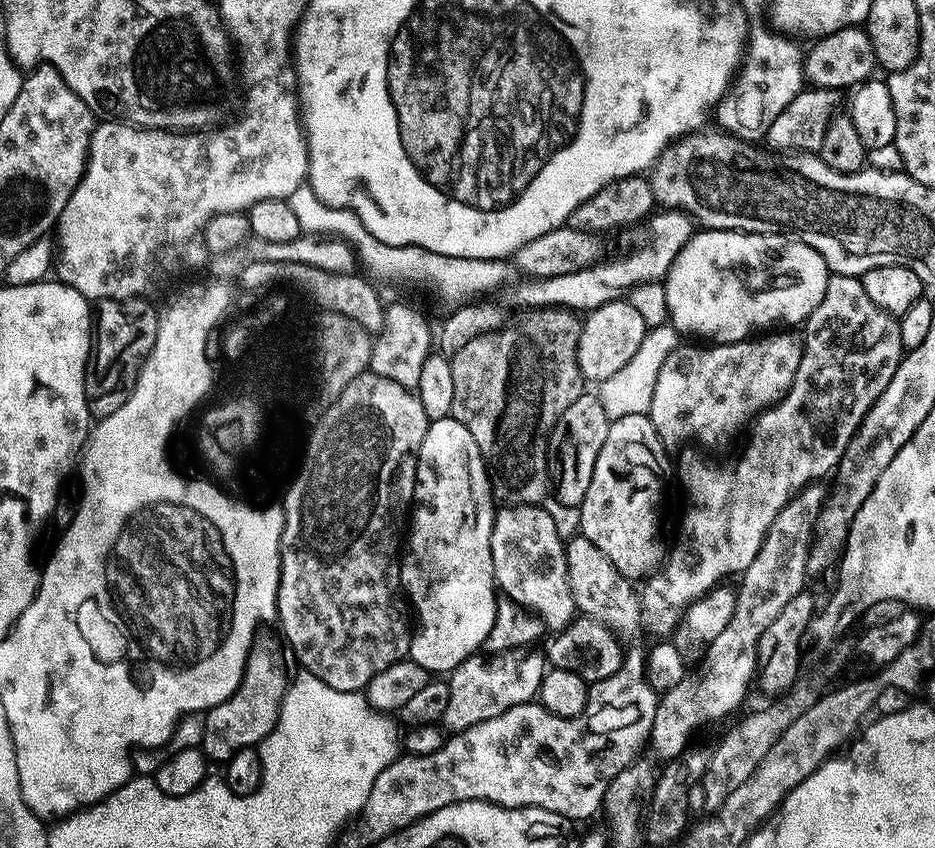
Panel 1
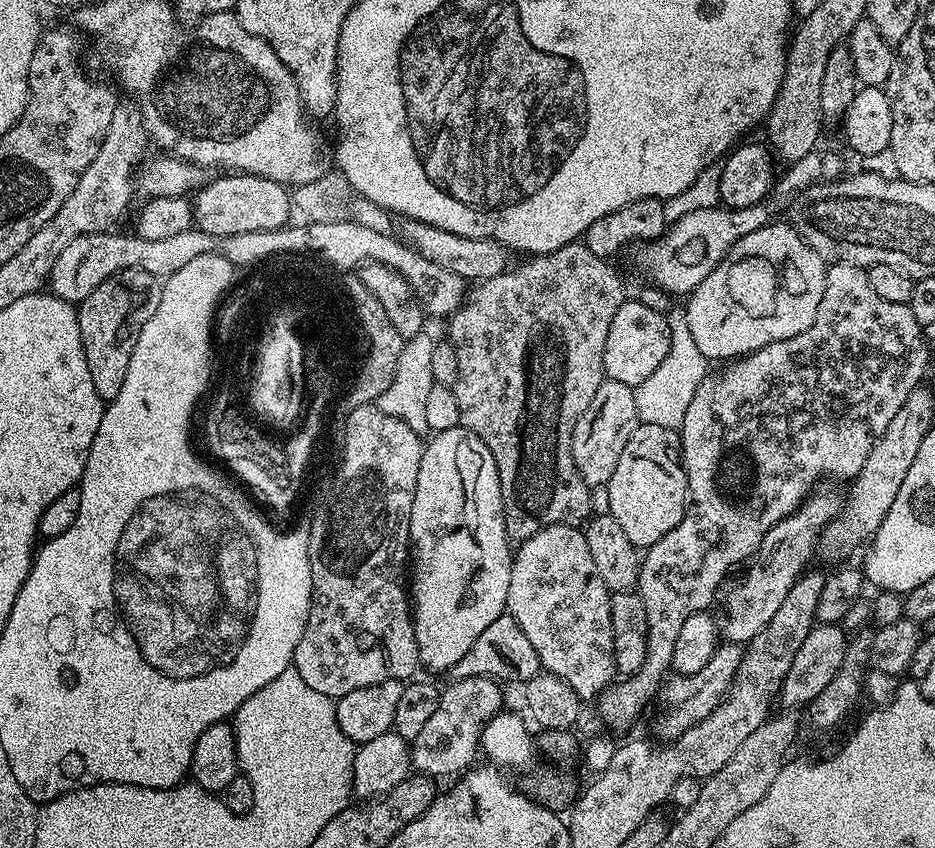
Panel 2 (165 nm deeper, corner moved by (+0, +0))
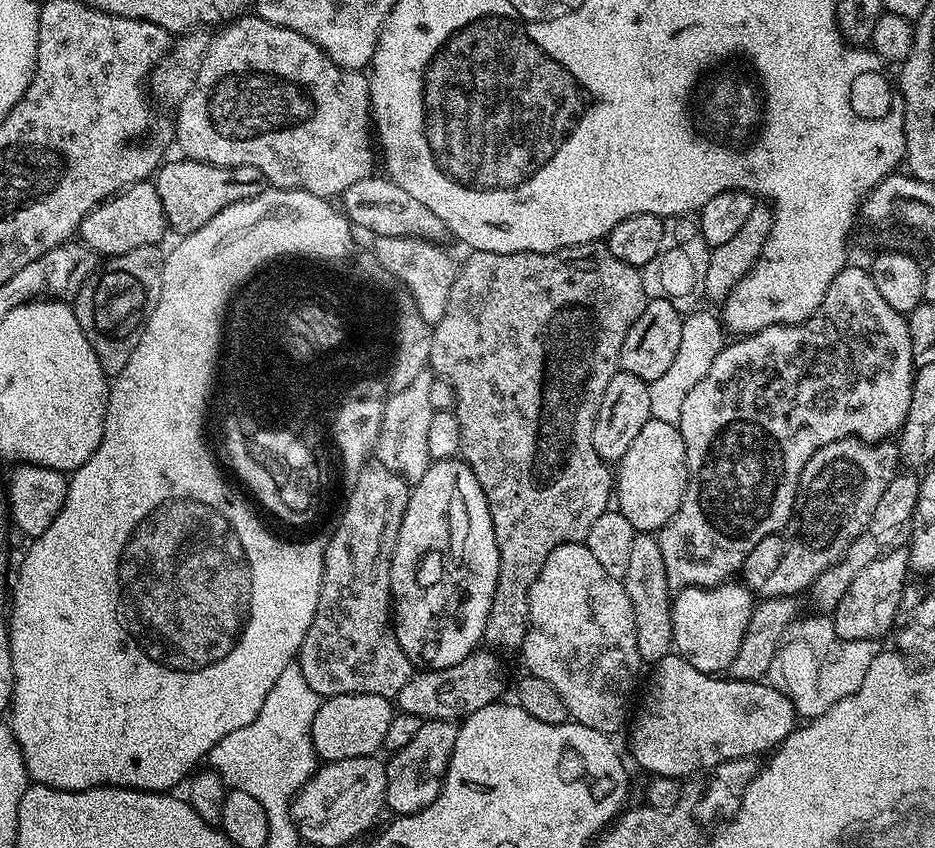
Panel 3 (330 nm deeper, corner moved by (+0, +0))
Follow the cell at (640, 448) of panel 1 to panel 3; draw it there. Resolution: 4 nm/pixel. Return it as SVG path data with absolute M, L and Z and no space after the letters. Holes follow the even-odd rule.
M650 419L634 442L630 442L630 450L618 462L618 471L614 476L614 500L618 510L634 526L637 533L656 534L665 524L674 518L674 514L682 506L682 498L686 494L688 485L688 459L686 458L686 446L677 425L661 420Z

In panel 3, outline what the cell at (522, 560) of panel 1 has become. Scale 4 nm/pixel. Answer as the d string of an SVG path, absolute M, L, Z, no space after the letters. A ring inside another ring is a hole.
M581 542L579 544L563 544L558 546L550 554L550 558L546 558L538 578L534 578L534 586L530 586L528 633L524 639L522 655L524 655L524 664L528 667L525 669L531 675L543 678L544 681L550 682L550 686L554 686L554 690L558 690L562 702L566 702L566 710L569 717L575 723L582 726L590 726L590 730L598 730L599 732L607 732L609 734L616 734L616 731L623 726L624 719L628 716L628 707L632 704L632 691L636 688L636 679L640 676L640 668L642 669L642 661L638 654L636 627L634 626L634 606L630 606L630 598L626 594L623 583L610 578L610 574L606 574L606 570L602 570L602 565L594 559L594 554L590 554L587 543Z

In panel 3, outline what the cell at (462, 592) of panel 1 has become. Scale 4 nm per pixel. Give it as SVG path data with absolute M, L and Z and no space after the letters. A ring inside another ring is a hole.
M463 458L432 462L421 480L416 482L411 489L406 514L402 518L402 526L398 530L398 542L394 546L390 582L392 583L391 619L394 621L398 646L402 646L406 658L410 658L410 662L417 669L442 670L446 666L454 666L465 660L471 652L477 651L481 647L486 630L486 618L490 614L490 606L494 602L494 586L498 582L498 542L494 542L494 526L490 522L490 510L486 502L486 494L482 494L482 486L478 486L478 478L474 478L474 470L470 470L470 466Z

